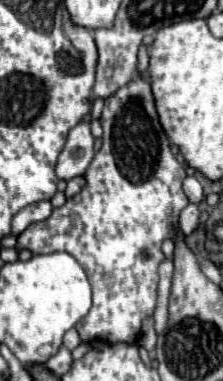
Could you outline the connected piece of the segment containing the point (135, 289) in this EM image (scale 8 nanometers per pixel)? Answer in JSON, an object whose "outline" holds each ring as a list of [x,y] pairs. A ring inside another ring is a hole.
{"outline":[[[136,76],[130,84],[106,98],[102,112],[102,148],[96,152],[94,160],[86,170],[86,186],[74,198],[68,198],[64,206],[54,208],[46,220],[32,222],[16,240],[16,250],[30,250],[32,254],[68,252],[86,270],[88,280],[94,290],[94,304],[90,312],[76,324],[82,342],[106,340],[116,342],[136,342],[140,336],[142,320],[154,314],[158,302],[158,264],[164,260],[162,240],[170,238],[172,222],[182,208],[188,206],[188,198],[182,192],[182,180],[186,178],[184,168],[170,152],[170,142],[158,122],[154,108],[154,96],[150,92],[150,82]]]}

